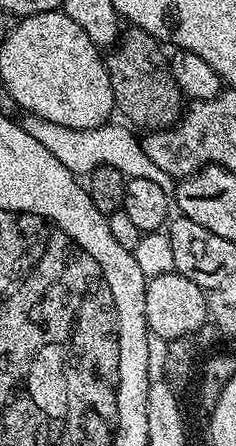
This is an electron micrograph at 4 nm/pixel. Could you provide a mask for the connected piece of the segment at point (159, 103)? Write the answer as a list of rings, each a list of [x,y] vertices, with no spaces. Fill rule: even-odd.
[[[129,25],[116,45],[111,47],[109,54],[112,55],[106,58],[115,109],[119,113],[121,110],[133,127],[141,126],[144,132],[175,126],[186,109],[186,99],[178,84],[174,84],[169,59],[163,58],[164,50],[165,47],[154,36],[142,32],[142,28]]]

